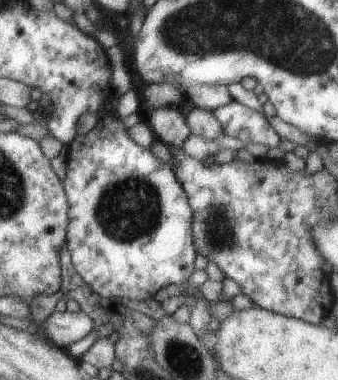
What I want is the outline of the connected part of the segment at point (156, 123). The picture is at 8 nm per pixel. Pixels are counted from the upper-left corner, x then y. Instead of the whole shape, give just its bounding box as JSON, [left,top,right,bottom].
[149,107,191,148]

